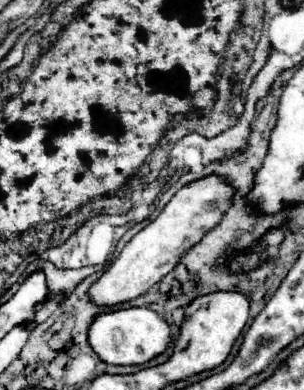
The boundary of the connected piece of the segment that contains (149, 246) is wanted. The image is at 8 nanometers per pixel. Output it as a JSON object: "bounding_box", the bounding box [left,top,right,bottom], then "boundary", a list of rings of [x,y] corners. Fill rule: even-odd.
{"bounding_box":[90,176,232,306],"boundary":[[[208,176],[196,180],[182,190],[166,204],[162,214],[150,222],[144,230],[140,230],[120,252],[120,256],[110,264],[110,268],[90,286],[90,302],[96,306],[116,306],[130,302],[160,282],[178,260],[202,240],[202,236],[214,228],[222,214],[232,204],[232,186],[224,184],[220,176]]]}

